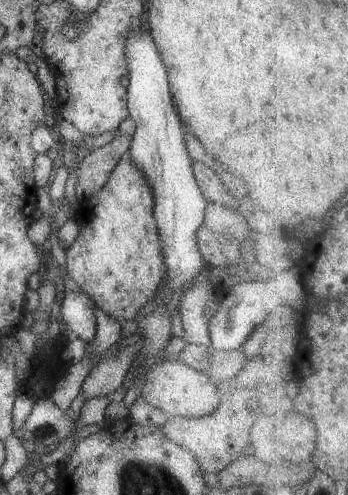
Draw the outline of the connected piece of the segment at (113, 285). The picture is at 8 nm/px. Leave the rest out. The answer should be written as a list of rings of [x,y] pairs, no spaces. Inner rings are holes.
[[[124,156],[115,163],[107,182],[90,196],[89,206],[91,209],[79,209],[74,220],[78,233],[64,252],[67,274],[106,315],[118,320],[131,320],[147,304],[147,300],[154,298],[154,291],[164,275],[150,188],[141,171],[129,157]]]

